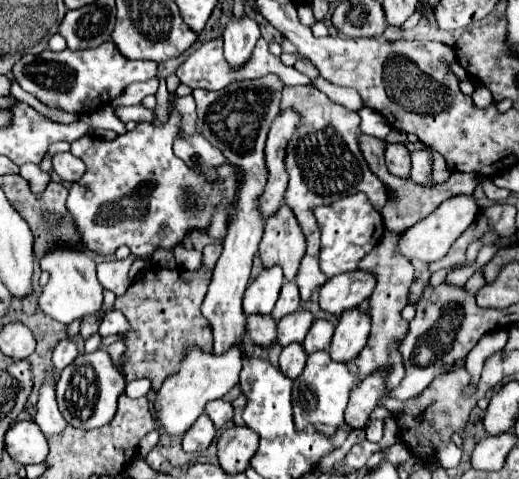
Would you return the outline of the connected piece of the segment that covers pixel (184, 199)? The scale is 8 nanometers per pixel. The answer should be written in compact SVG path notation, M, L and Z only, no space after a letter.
M171 114L165 126L155 128L149 122L137 124L131 132L117 136L115 140L103 140L97 136L83 136L71 142L71 152L81 158L87 166L87 172L71 186L67 198L69 216L75 220L87 250L95 254L113 254L119 246L127 244L137 258L147 258L157 248L173 248L181 244L189 230L201 230L209 226L209 216L213 216L213 208L217 204L225 204L227 224L233 218L233 200L237 200L237 184L241 184L241 174L233 170L233 164L221 164L217 168L217 182L205 180L201 172L189 168L181 158L173 154L173 140L179 134L181 118L179 114Z

